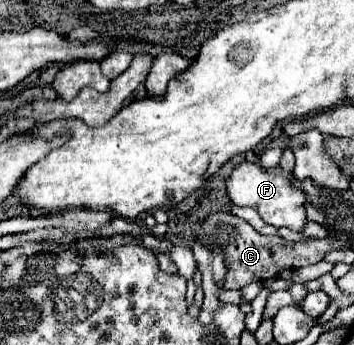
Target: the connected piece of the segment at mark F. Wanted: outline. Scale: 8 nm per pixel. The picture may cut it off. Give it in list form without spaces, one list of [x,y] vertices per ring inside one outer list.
[[[244,162],[244,164],[234,168],[232,176],[226,182],[226,188],[228,188],[228,196],[230,196],[232,204],[254,208],[260,214],[260,218],[274,228],[286,226],[292,232],[300,232],[308,222],[306,210],[304,210],[306,194],[300,188],[294,188],[290,184],[290,178],[282,176],[282,172],[278,168],[276,170],[264,170],[262,166]]]

